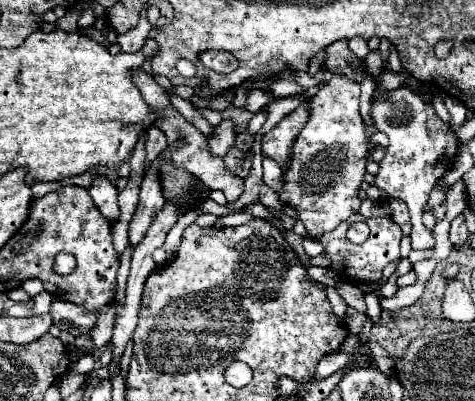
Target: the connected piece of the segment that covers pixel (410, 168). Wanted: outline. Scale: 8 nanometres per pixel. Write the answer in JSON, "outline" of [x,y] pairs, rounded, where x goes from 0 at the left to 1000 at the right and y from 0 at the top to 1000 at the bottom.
{"outline":[[[844,214],[819,234],[794,229],[781,259],[781,289],[789,319],[819,339],[811,394],[798,404],[798,434],[789,439],[789,464],[857,509],[869,559],[865,618],[903,623],[916,613],[916,594],[912,579],[899,574],[886,554],[891,514],[899,509],[916,454],[958,409],[958,394],[966,384],[966,349],[945,324],[945,314],[920,294],[912,264],[895,259],[886,239],[869,234],[857,214]]]}

